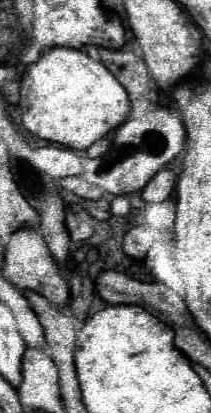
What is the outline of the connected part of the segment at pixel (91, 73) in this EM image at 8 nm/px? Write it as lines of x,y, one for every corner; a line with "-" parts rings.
51,47
25,69
17,105
27,131
69,149
91,147
111,129
117,129
131,111
125,89
109,69
101,61
93,61
85,51
71,47

